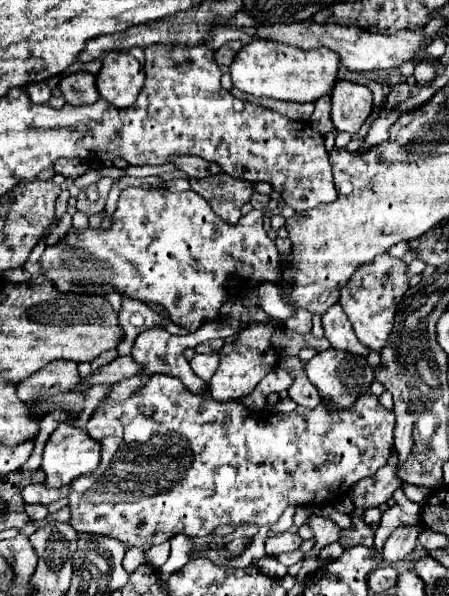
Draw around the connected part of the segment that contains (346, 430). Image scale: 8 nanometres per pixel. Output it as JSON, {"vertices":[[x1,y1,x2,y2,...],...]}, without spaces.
{"vertices":[[153,375,149,379,149,383,141,391,137,391,131,399,127,399,123,403,103,403,91,415,91,419,87,423,87,433,91,435,91,439,99,441,99,445,101,445,101,463,91,475,81,475,71,481,71,491,69,491,71,521,69,523,75,527,75,531,89,531,89,533,97,533,97,535,107,535,107,537,119,539,121,543,125,543,129,547,135,547,141,543,157,545,157,543,171,539,177,533,183,533,187,537,197,539,197,537,211,535,221,525,237,525,237,523,273,525,279,519,279,515,285,511,285,507,329,503,329,497,335,499,335,497,345,495,347,489,353,487,357,481,373,475,379,467,383,467,391,455,395,426,393,411,383,409,379,405,377,395,373,395,373,393,365,393,363,397,359,397,351,407,347,407,347,411,327,411,327,407,323,407,323,401,321,401,319,407,313,407,313,409,297,407,291,413,275,413,275,411,251,411,235,401,233,403,215,403,215,399,211,399,211,395,207,395,207,397,191,395,185,389,185,385,175,377]]}

